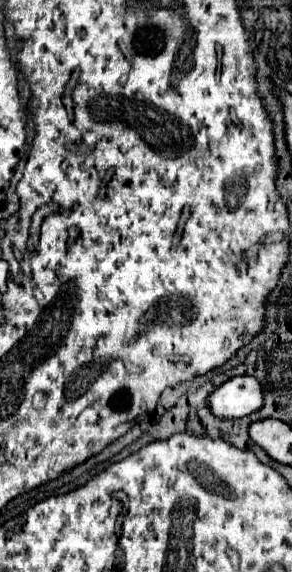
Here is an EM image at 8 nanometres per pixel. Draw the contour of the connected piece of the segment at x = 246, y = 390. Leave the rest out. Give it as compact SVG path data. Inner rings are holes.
M236 376L210 394L210 408L216 416L242 418L258 412L264 404L262 386L252 376Z

